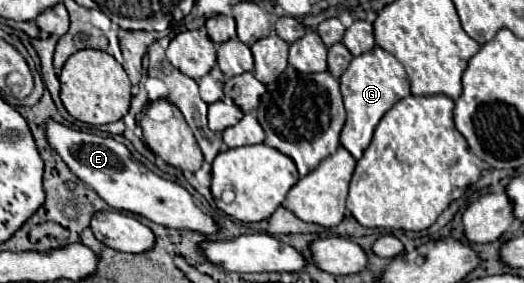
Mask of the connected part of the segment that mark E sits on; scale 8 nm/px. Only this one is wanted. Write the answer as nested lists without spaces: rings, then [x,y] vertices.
[[[53,120],[47,122],[47,140],[51,144],[53,150],[59,152],[59,156],[65,160],[65,164],[71,168],[71,172],[81,178],[87,186],[91,186],[111,208],[115,210],[125,210],[125,212],[133,212],[133,214],[139,214],[155,224],[161,224],[161,226],[167,226],[167,228],[179,228],[179,230],[193,230],[193,232],[199,232],[203,236],[211,236],[211,234],[217,234],[219,232],[219,224],[215,222],[215,218],[207,212],[203,212],[195,202],[193,202],[193,196],[179,184],[171,182],[171,180],[163,180],[161,176],[153,174],[151,170],[147,170],[139,160],[135,160],[129,152],[129,148],[113,138],[103,138],[103,136],[97,136],[97,134],[89,134],[89,132],[79,132],[79,130],[71,130],[63,124],[57,124]]]

